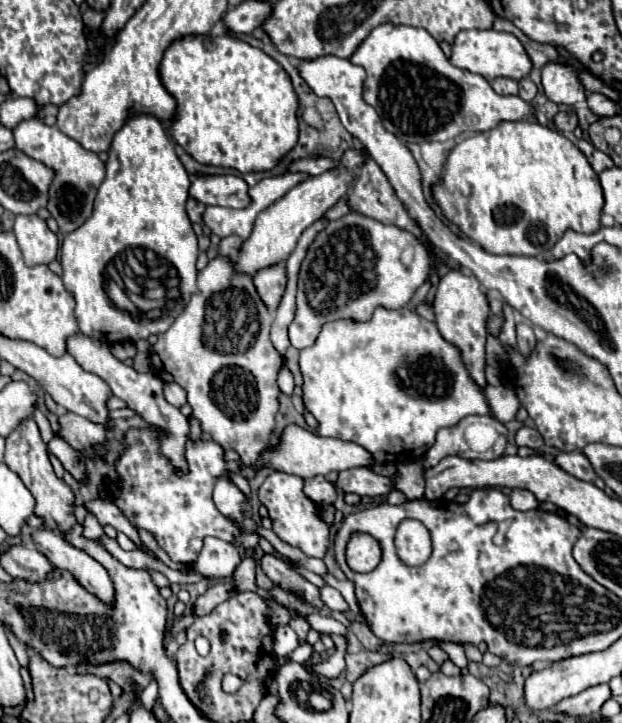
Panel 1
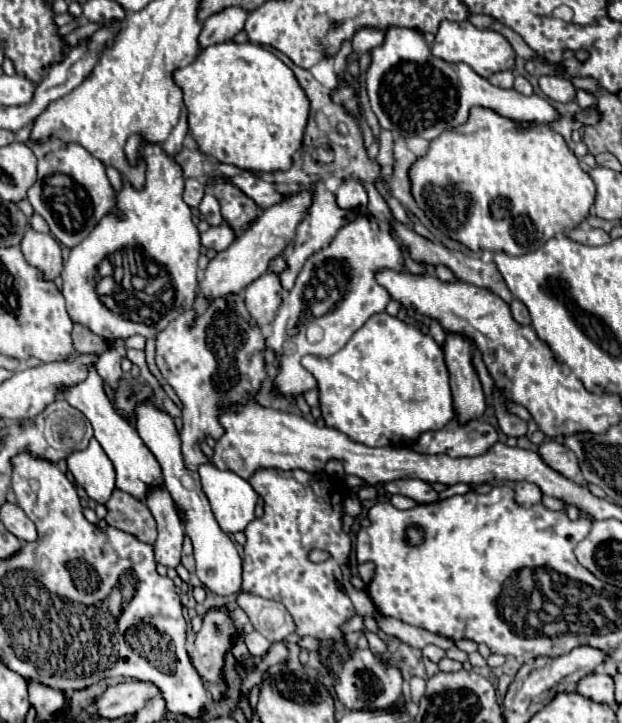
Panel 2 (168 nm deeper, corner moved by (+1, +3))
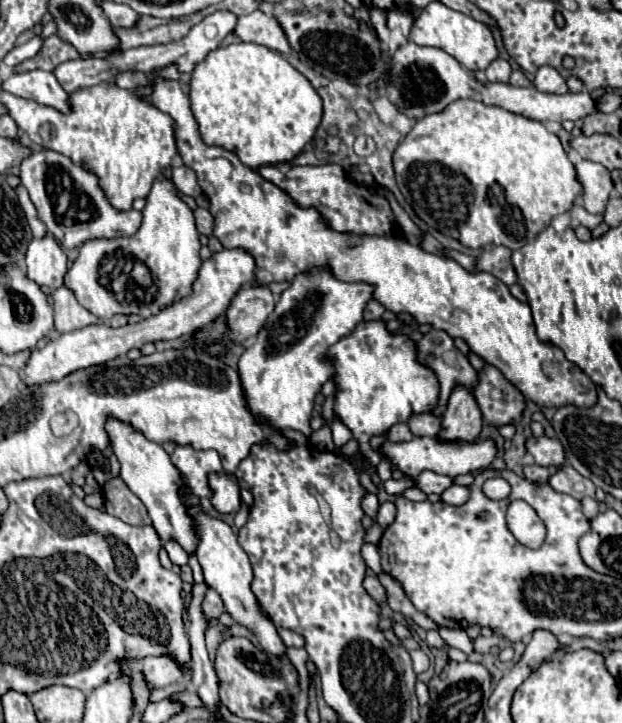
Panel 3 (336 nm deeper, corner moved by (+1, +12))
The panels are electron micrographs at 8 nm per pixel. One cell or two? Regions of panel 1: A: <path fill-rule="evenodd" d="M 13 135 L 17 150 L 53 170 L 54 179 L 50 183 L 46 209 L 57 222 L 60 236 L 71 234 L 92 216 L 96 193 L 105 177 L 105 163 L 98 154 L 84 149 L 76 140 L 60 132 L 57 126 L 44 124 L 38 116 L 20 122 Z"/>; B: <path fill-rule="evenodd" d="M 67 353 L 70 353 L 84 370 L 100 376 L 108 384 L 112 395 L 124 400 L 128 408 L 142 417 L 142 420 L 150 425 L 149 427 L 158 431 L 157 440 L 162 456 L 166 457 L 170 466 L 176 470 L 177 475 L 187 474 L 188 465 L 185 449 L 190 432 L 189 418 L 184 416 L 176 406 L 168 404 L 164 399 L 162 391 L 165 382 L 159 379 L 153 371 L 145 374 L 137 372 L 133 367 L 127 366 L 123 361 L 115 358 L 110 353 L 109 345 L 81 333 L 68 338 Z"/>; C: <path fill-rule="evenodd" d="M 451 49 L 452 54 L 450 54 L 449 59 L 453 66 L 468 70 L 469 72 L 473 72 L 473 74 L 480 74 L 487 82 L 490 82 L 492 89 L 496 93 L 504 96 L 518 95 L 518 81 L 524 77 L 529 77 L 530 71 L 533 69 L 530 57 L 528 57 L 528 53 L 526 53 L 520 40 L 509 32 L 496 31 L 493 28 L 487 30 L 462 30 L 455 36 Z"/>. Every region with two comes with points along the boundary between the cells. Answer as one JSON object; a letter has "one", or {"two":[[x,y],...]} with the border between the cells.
{"A":"one","B":"one","C":{"two":[[517,81],[511,77],[501,76],[495,77],[490,82]]}}

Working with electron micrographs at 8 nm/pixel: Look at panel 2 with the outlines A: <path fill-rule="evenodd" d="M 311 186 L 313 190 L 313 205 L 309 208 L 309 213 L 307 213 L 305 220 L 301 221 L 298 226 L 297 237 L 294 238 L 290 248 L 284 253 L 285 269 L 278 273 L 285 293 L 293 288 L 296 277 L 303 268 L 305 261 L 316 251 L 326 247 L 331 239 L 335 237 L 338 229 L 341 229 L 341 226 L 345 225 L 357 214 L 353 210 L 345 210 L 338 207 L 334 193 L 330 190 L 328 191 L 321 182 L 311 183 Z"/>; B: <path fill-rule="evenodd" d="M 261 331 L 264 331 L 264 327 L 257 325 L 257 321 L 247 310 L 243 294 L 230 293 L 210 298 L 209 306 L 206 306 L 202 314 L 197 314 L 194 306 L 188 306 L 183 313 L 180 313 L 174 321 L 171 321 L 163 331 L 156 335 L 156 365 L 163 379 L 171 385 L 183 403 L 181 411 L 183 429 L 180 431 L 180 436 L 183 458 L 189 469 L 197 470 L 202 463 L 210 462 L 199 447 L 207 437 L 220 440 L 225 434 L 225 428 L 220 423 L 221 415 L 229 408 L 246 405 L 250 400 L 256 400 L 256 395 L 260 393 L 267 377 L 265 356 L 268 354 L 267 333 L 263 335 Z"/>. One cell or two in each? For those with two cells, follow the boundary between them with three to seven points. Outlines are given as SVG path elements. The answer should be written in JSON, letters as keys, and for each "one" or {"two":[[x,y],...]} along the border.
{"A":"one","B":"one"}

